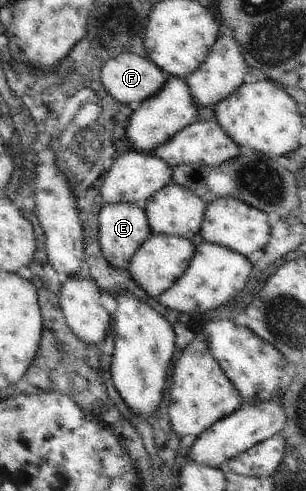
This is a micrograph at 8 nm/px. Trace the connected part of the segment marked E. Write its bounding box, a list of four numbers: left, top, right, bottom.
[98,202,152,270]

